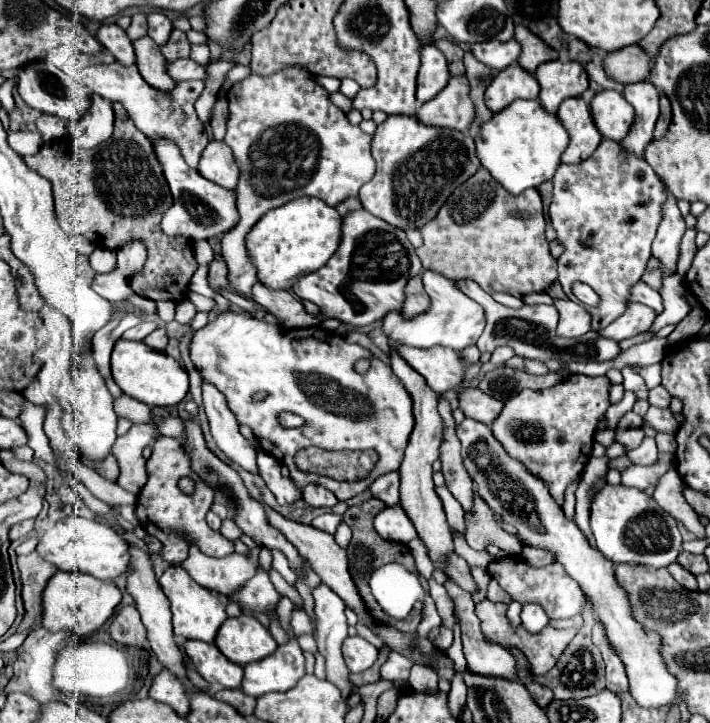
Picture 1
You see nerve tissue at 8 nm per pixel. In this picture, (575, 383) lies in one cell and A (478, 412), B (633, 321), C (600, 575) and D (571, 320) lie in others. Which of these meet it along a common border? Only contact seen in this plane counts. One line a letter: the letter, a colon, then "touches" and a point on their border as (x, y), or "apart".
A: touches (498, 414)
B: apart
C: touches (524, 468)
D: apart

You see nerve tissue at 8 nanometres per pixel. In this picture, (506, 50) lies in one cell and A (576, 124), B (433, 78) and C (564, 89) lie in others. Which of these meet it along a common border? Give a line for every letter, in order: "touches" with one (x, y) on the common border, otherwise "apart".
A: apart
B: apart
C: apart

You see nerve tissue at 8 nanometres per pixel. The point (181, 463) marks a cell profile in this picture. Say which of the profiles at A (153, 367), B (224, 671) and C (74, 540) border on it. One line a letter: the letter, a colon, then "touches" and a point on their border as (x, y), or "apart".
A: apart
B: apart
C: apart

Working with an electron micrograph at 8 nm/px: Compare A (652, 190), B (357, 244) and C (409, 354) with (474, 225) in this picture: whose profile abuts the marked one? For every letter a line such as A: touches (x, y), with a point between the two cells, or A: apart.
A: touches (557, 270)
B: touches (419, 259)
C: apart

